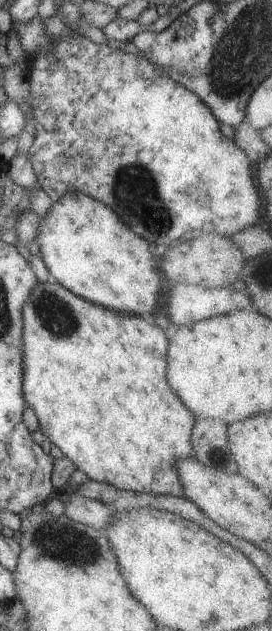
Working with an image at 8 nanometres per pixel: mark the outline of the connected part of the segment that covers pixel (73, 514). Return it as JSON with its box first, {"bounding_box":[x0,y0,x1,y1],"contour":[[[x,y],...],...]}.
{"bounding_box":[58,492,114,531],"contour":[[[71,492],[59,493],[58,498],[64,503],[64,514],[71,520],[101,531],[105,531],[109,526],[114,511],[102,502]]]}

